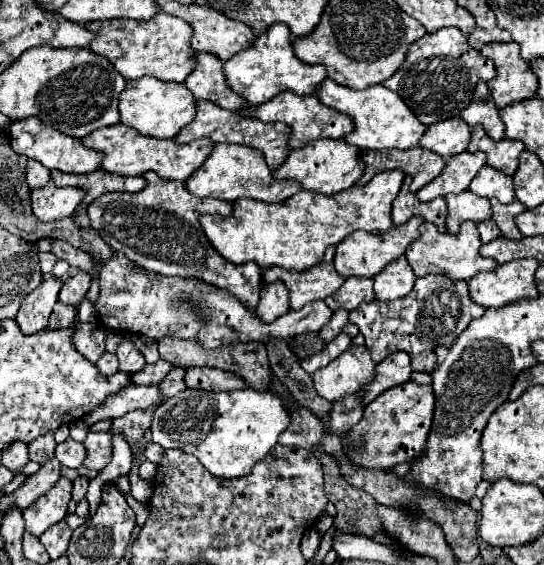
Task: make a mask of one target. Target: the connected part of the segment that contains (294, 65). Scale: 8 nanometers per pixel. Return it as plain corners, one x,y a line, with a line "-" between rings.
272,24
266,34
258,36
250,48
234,54
224,62
224,76
226,84
232,92
248,100
248,104
264,104
280,90
292,90
296,94
314,94
316,86
326,78
324,66
312,66
296,58
292,50
292,36
288,26
284,24

